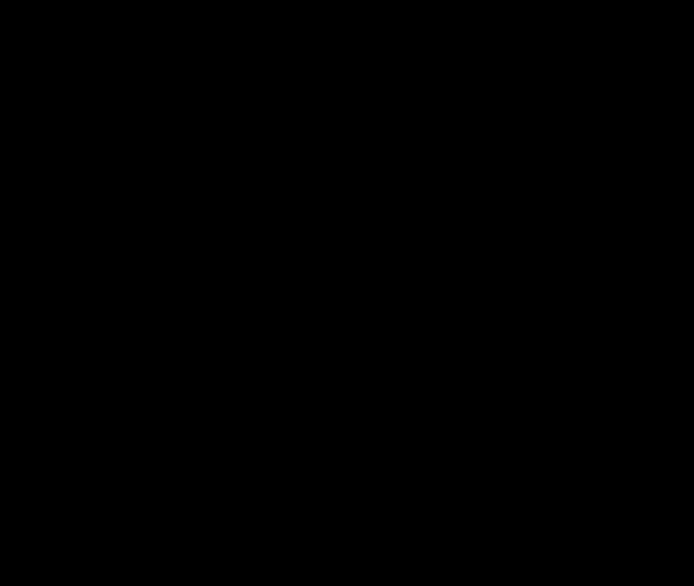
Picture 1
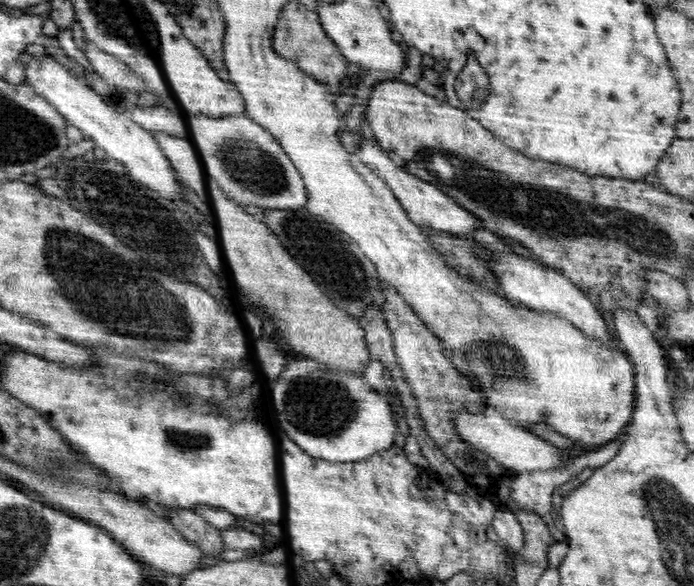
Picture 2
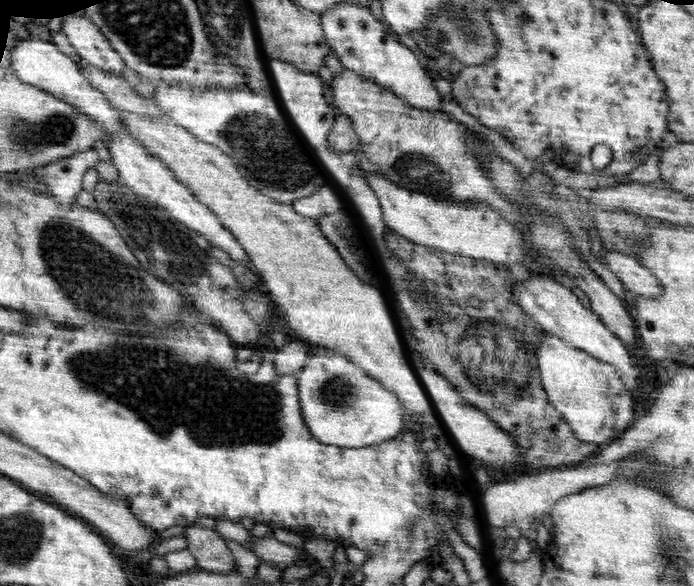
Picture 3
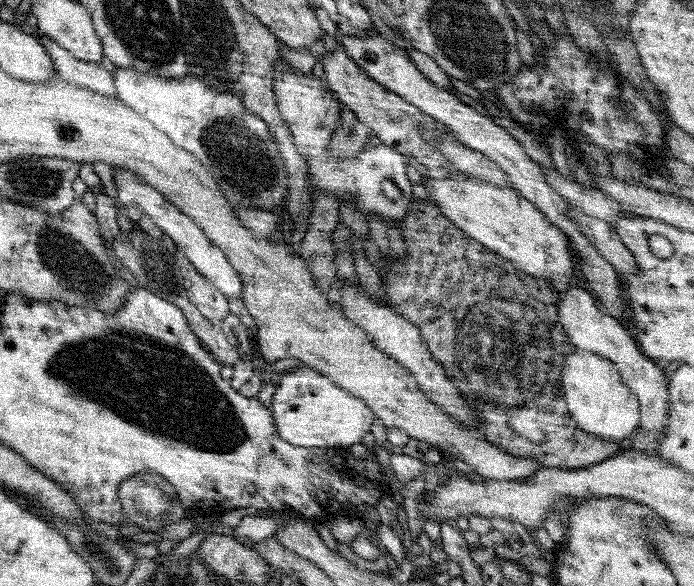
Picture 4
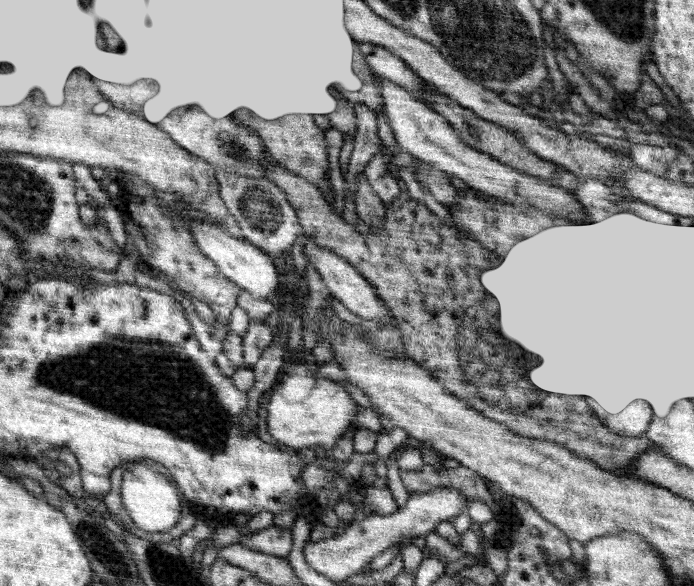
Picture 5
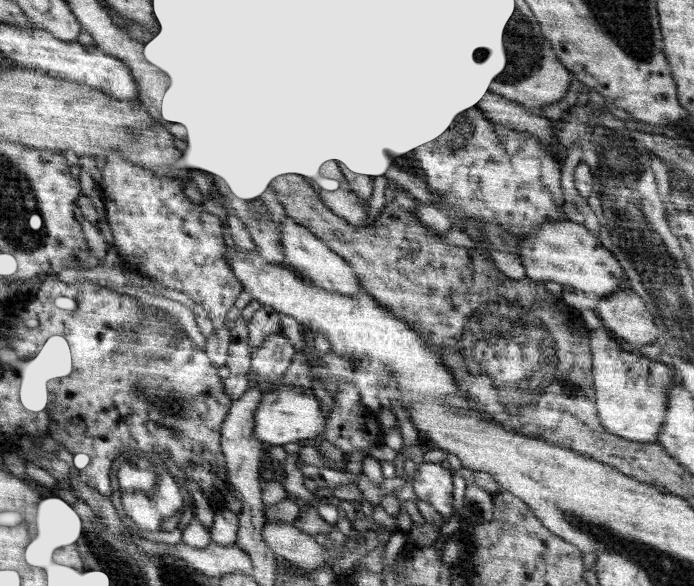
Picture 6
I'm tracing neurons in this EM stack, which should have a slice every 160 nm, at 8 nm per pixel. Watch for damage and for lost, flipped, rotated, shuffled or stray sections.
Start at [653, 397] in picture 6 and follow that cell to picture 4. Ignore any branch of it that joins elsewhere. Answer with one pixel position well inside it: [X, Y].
[601, 404]

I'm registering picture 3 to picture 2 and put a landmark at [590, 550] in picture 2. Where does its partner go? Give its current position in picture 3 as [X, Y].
[576, 557]

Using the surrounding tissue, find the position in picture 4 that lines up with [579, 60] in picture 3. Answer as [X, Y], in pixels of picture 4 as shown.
[576, 60]

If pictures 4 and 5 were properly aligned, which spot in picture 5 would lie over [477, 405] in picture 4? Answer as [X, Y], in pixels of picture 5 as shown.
[488, 407]

